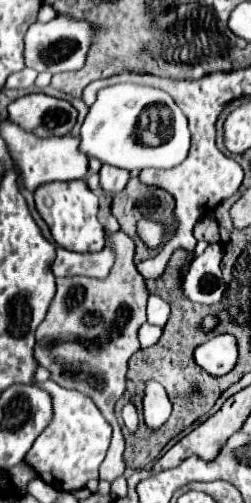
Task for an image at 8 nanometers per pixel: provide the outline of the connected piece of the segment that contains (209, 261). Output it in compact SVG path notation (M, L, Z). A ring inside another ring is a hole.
M213 243L205 249L203 255L195 257L189 265L187 275L181 281L183 295L189 301L197 301L201 305L213 305L219 303L225 291L225 283L221 277L221 263L223 247L221 243Z

